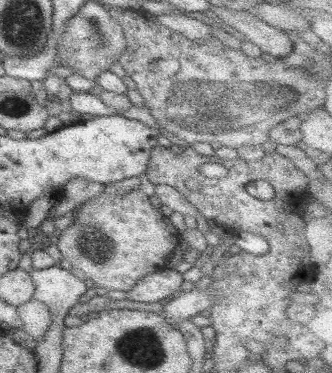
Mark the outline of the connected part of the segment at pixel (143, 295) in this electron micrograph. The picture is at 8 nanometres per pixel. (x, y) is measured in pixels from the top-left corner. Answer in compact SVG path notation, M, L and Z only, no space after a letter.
M163 268L141 277L126 292L126 298L133 302L159 302L161 298L168 299L179 292L183 279L175 269Z

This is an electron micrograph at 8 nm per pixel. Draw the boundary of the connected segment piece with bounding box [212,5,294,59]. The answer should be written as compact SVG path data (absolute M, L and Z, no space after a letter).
M213 5L212 12L223 24L242 34L243 40L254 44L260 53L266 53L279 59L287 56L294 49L287 33L269 26L247 11Z

